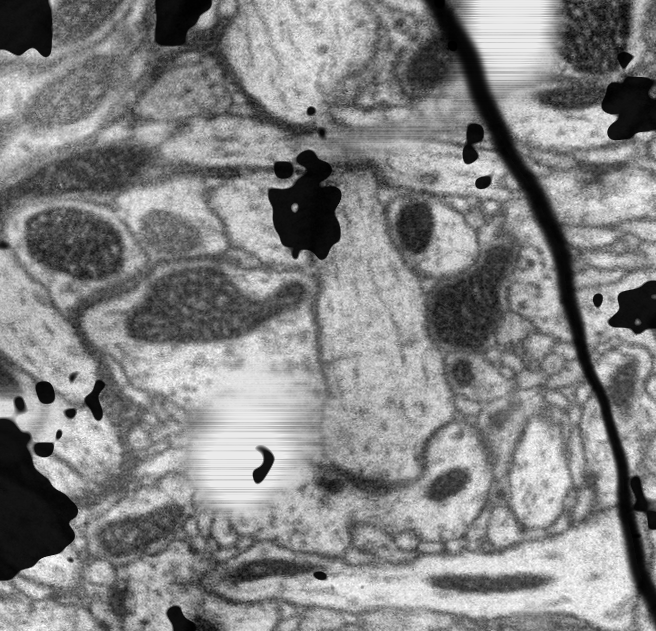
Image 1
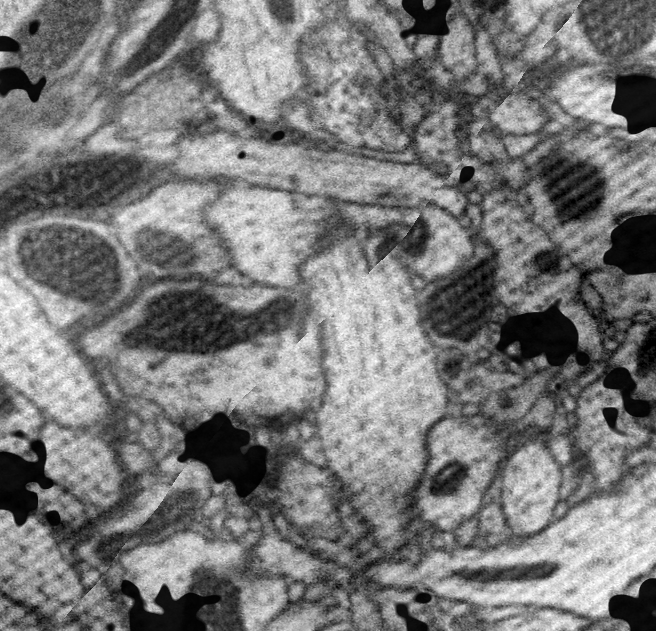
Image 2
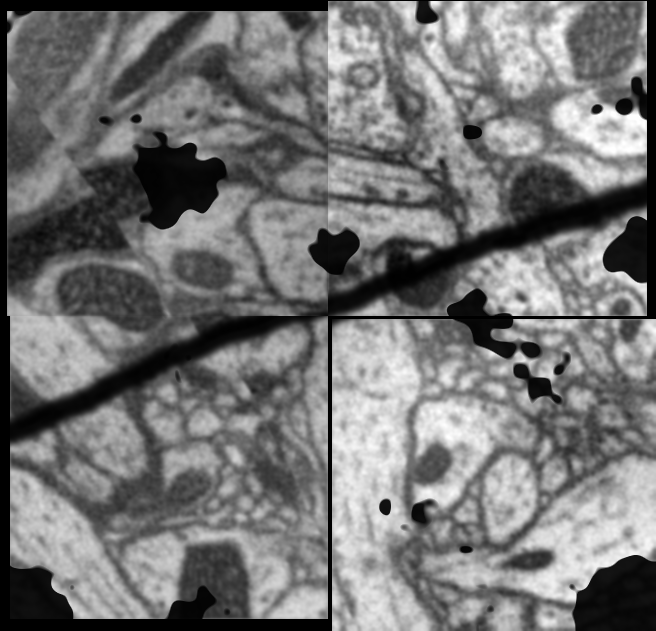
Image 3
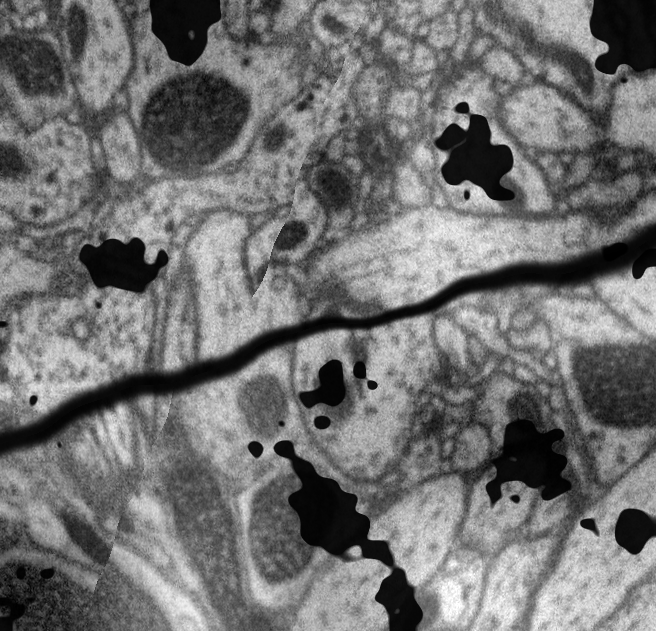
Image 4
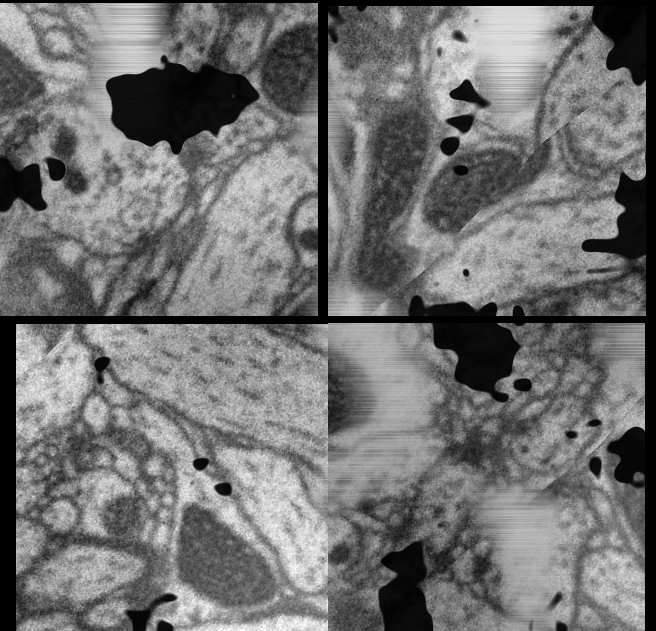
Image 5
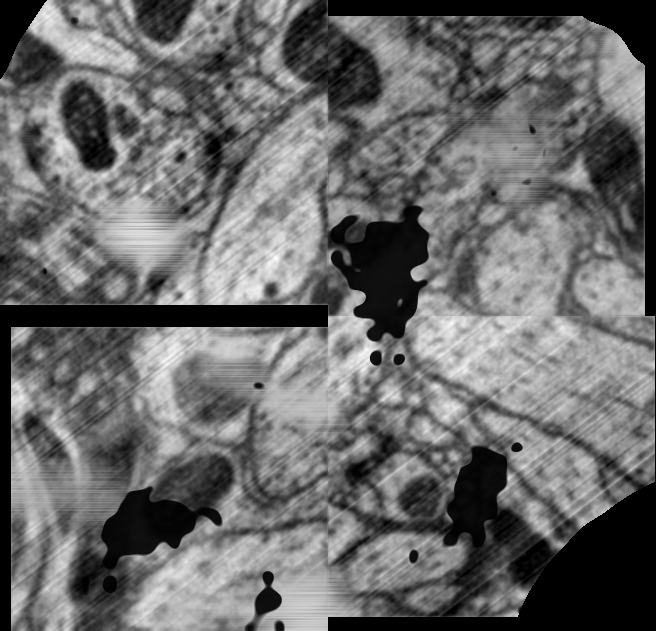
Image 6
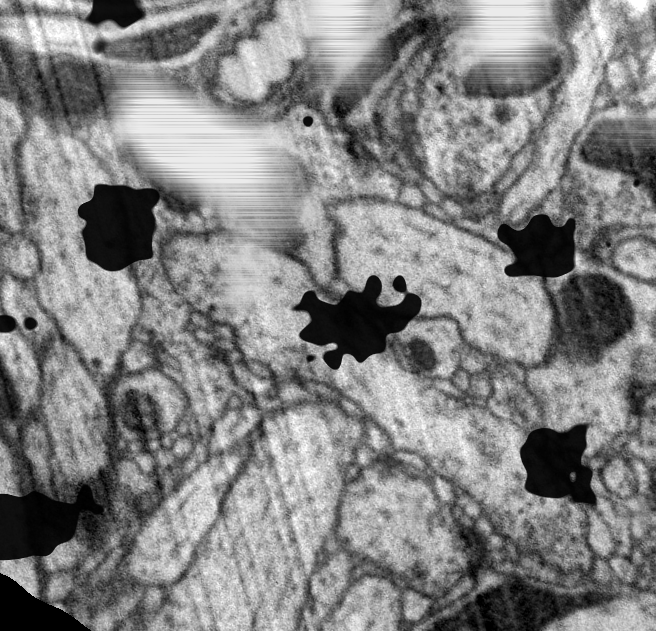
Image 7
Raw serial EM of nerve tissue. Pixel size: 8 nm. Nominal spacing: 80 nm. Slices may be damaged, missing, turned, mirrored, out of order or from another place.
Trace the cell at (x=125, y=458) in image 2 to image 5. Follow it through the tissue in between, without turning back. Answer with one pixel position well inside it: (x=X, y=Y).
(x=60, y=516)

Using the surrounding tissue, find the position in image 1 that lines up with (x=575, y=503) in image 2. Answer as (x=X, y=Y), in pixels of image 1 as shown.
(x=583, y=508)

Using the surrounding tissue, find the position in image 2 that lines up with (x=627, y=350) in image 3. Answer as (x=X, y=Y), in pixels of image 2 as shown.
(x=646, y=361)

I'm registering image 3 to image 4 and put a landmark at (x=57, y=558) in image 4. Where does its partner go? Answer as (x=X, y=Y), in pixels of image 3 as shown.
(x=102, y=58)

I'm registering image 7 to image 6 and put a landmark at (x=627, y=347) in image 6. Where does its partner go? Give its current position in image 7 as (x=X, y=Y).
(x=286, y=616)

